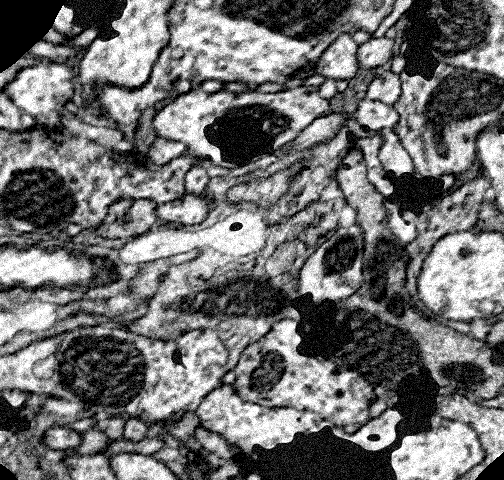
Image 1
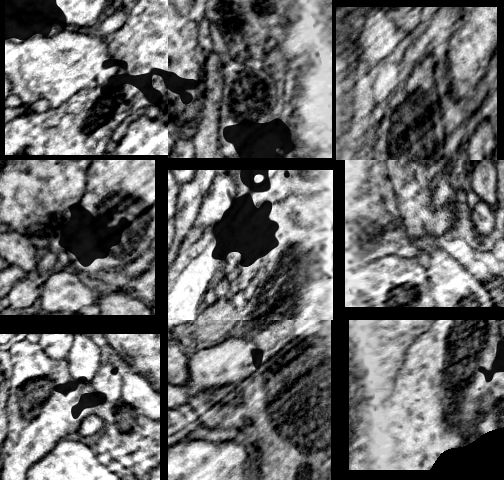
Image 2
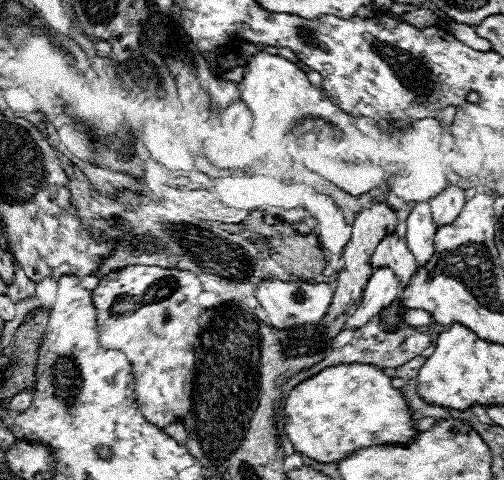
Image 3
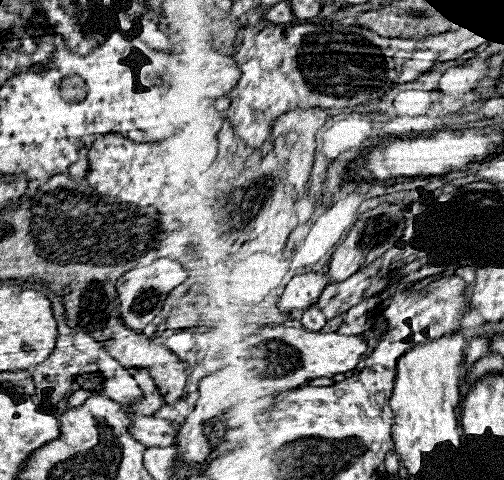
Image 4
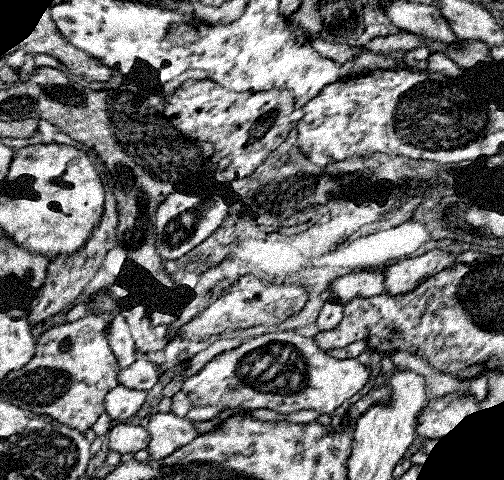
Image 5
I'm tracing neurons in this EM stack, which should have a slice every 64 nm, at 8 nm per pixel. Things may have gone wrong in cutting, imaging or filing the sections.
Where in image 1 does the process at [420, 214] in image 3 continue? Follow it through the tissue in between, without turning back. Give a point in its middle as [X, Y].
[370, 114]

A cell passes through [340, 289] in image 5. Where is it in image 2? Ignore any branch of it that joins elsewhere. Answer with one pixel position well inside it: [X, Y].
[219, 200]

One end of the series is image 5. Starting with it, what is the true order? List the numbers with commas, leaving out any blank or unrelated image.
5, 1, 4, 3, 2

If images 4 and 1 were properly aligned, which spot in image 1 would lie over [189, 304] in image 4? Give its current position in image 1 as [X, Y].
[312, 227]

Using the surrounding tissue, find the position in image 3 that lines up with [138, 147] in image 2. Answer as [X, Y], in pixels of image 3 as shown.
[290, 83]

